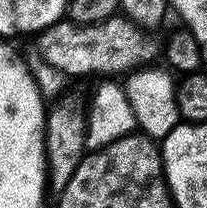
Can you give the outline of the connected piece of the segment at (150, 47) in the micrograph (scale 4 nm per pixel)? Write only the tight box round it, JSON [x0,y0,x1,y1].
[35,17,162,77]

